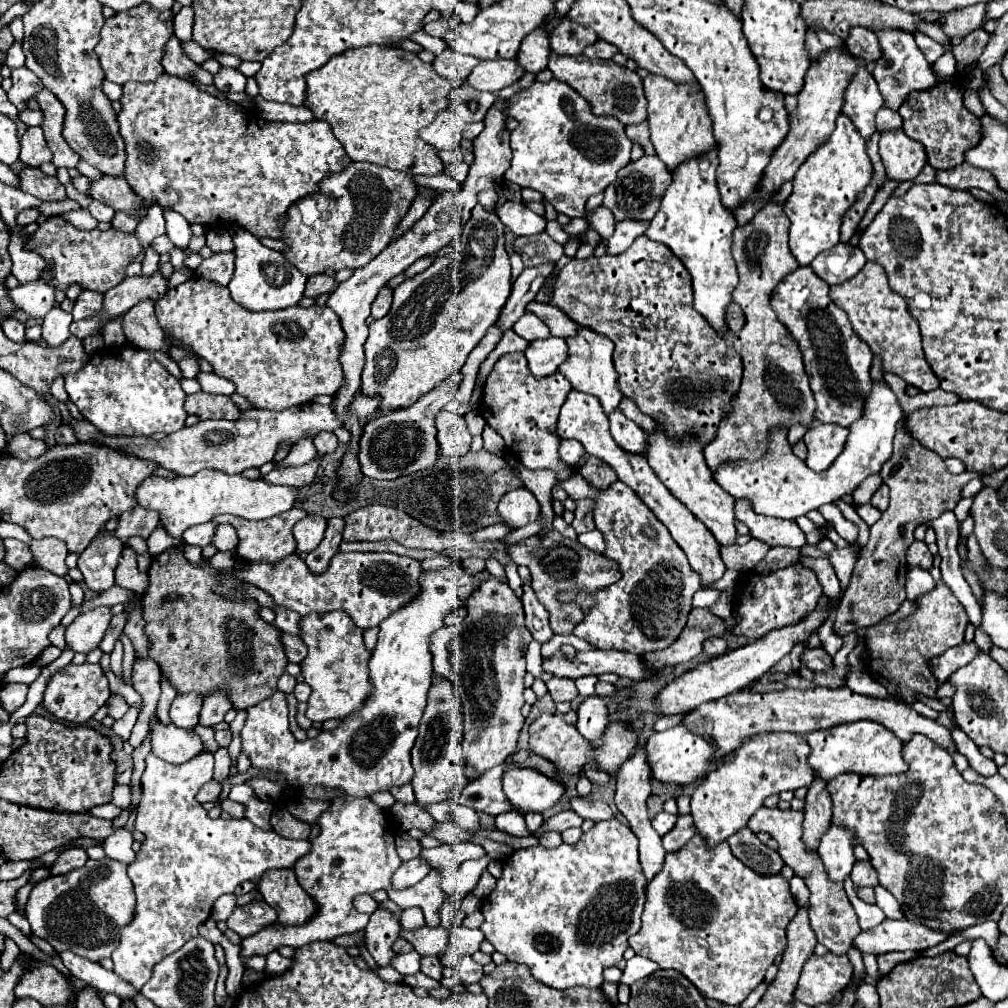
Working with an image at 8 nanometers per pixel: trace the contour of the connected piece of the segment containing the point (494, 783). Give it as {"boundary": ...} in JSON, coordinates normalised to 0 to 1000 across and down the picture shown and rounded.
{"boundary":[[[502,757],[491,759],[487,765],[481,765],[475,773],[467,773],[461,783],[451,783],[445,789],[447,797],[457,797],[471,805],[485,805],[495,809],[499,805],[509,805],[507,797],[499,789],[498,770]]]}

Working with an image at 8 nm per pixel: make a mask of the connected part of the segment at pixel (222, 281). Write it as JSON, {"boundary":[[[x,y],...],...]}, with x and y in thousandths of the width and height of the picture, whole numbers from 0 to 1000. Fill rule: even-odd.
{"boundary":[[[213,251],[207,257],[201,257],[201,261],[195,265],[193,273],[205,279],[213,279],[217,283],[225,283],[229,279],[231,271],[231,261],[233,261],[233,251]]]}

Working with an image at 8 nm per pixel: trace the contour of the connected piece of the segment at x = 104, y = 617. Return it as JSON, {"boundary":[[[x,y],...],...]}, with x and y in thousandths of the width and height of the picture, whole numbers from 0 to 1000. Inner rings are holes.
{"boundary":[[[96,602],[92,606],[80,608],[64,626],[64,638],[70,646],[90,646],[98,640],[104,630],[104,624],[110,616],[108,602]]]}

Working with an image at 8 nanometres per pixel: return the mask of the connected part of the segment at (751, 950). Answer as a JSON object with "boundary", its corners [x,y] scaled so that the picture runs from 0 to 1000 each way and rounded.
{"boundary":[[[689,828],[678,842],[662,846],[658,862],[644,876],[638,918],[634,926],[624,932],[624,938],[632,947],[654,955],[656,961],[670,961],[678,965],[699,989],[713,991],[721,997],[734,997],[745,983],[757,975],[769,949],[781,941],[779,920],[787,912],[789,904],[791,896],[775,866],[753,868],[737,858],[725,846],[721,836],[703,844],[697,838],[697,832]]]}

